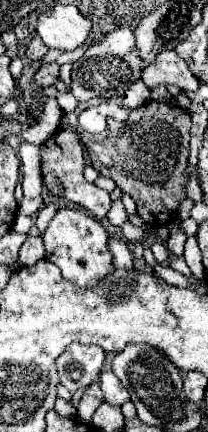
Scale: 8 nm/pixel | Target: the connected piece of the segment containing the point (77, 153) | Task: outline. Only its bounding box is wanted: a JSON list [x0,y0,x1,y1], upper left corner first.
[41,128,111,218]

